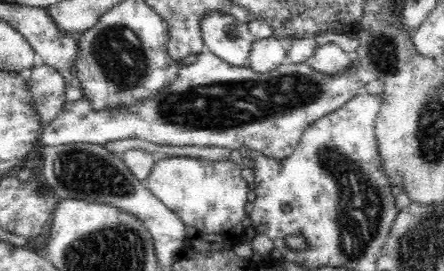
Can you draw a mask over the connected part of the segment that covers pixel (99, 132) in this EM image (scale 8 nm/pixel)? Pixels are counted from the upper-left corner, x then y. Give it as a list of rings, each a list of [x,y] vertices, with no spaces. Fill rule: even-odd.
[[[204,49],[200,54],[198,54],[198,59],[195,63],[189,65],[183,65],[179,70],[178,76],[172,81],[165,84],[156,94],[147,95],[147,98],[139,99],[138,102],[131,103],[130,106],[119,106],[119,107],[103,107],[102,110],[95,110],[91,106],[91,99],[83,98],[78,100],[66,100],[63,109],[52,119],[47,126],[44,127],[40,133],[39,144],[44,147],[59,147],[59,145],[71,145],[71,143],[97,143],[106,144],[109,142],[123,140],[126,138],[137,138],[145,140],[151,143],[155,143],[159,146],[199,146],[199,147],[220,147],[227,148],[229,150],[239,150],[241,147],[245,146],[248,150],[255,150],[266,157],[283,160],[290,157],[301,137],[303,137],[303,131],[309,127],[309,124],[321,116],[327,115],[327,112],[337,111],[344,103],[347,103],[350,99],[355,96],[361,95],[366,91],[363,81],[359,77],[359,70],[363,67],[359,66],[358,60],[353,59],[351,61],[351,67],[347,71],[341,71],[338,75],[322,75],[322,72],[315,71],[312,69],[307,62],[305,63],[293,63],[288,60],[284,61],[279,67],[276,67],[270,72],[255,72],[251,70],[249,66],[237,67],[235,64],[227,63],[219,56],[211,53],[211,50]]]

